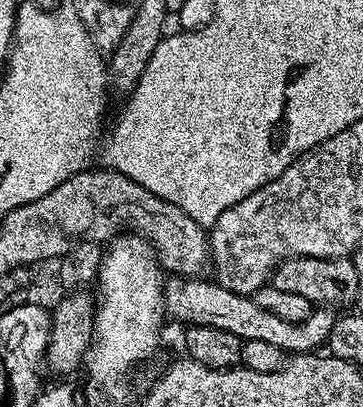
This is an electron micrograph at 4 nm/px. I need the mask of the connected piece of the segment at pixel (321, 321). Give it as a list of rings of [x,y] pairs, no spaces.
[[[169,277],[163,283],[163,311],[166,316],[174,315],[181,325],[211,325],[211,329],[223,329],[223,333],[235,333],[244,342],[269,341],[283,353],[313,353],[324,348],[335,318],[329,309],[314,309],[311,317],[302,323],[283,321],[275,313],[267,313],[248,295],[240,295],[222,287],[216,281],[204,283],[201,277]]]

